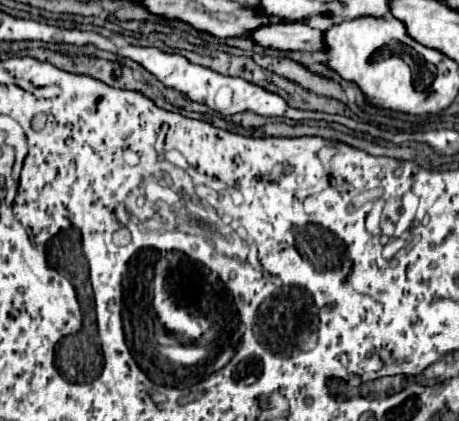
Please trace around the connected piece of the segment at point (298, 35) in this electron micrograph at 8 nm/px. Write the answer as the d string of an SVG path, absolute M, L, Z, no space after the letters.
M276 21L274 25L254 29L254 33L248 33L246 37L266 49L322 51L322 31L312 29L302 21Z

